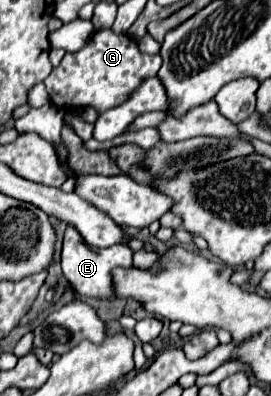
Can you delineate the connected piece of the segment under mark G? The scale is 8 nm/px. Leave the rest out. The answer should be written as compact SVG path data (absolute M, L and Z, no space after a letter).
M99 30L91 42L79 52L67 52L57 68L45 78L45 88L51 102L59 108L93 106L97 112L105 112L119 106L133 94L133 90L145 80L153 78L161 68L161 56L141 54L137 42L127 34L115 34L113 30Z

